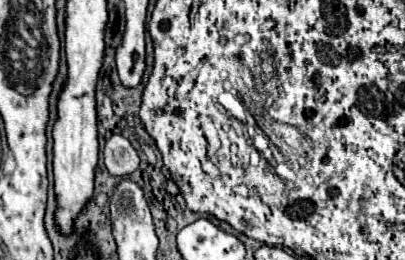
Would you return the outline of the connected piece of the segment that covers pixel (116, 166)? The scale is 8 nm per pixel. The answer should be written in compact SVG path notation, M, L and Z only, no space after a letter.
M114 134L106 142L104 162L106 162L106 168L108 168L110 174L124 178L124 176L128 176L130 172L134 172L138 168L140 158L138 158L138 152L130 144L128 138L124 138L120 134Z

